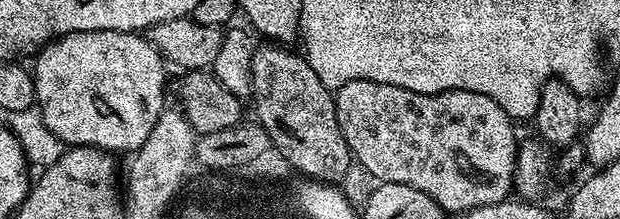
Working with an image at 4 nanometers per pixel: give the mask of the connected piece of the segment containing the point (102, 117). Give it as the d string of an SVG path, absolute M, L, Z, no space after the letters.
M81 31L48 40L36 57L39 58L33 64L33 76L37 108L46 127L63 141L64 146L92 145L95 149L106 149L112 155L130 154L141 148L165 108L163 96L167 93L168 66L155 45L138 32Z

